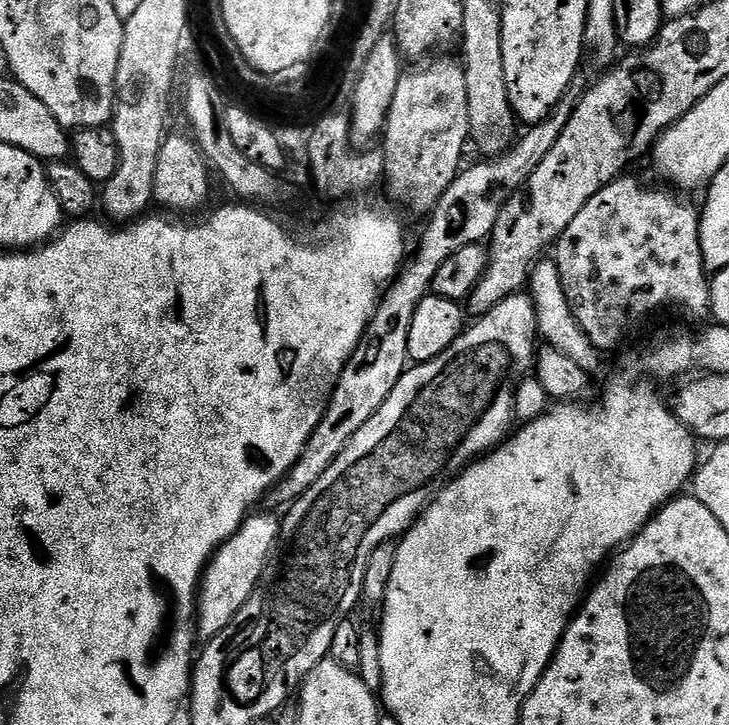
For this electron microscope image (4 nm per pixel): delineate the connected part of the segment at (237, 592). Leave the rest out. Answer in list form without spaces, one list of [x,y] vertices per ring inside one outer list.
[[[268,510],[260,511],[253,511],[249,515],[244,525],[212,556],[204,570],[204,577],[200,579],[194,617],[194,632],[199,639],[201,636],[201,641],[213,640],[218,633],[226,630],[226,626],[230,626],[238,610],[242,610],[250,594],[254,594],[256,584],[268,565],[268,558],[276,549],[281,517]]]

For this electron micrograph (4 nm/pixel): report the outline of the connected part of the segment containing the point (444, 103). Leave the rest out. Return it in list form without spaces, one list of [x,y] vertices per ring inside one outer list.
[[[436,54],[431,58],[421,59],[412,69],[405,71],[401,75],[398,82],[398,90],[394,90],[394,102],[390,102],[390,114],[388,121],[384,124],[382,133],[382,151],[384,153],[384,175],[383,183],[388,183],[388,192],[400,204],[405,204],[412,212],[424,212],[423,214],[431,213],[435,208],[436,203],[442,198],[442,194],[446,194],[446,190],[450,186],[450,182],[454,182],[454,178],[462,170],[460,159],[464,156],[464,147],[470,144],[470,114],[468,113],[468,103],[466,102],[466,74],[464,73],[463,63],[459,59],[451,60],[450,57],[444,56],[448,54]]]

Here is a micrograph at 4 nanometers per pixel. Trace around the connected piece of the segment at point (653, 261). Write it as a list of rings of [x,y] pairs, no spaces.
[[[625,174],[598,190],[555,242],[554,259],[562,290],[566,290],[566,302],[570,302],[570,310],[586,338],[601,353],[622,347],[659,308],[685,308],[692,316],[709,315],[712,289],[700,245],[701,209],[684,197],[687,195],[664,188],[647,188],[632,174]]]

